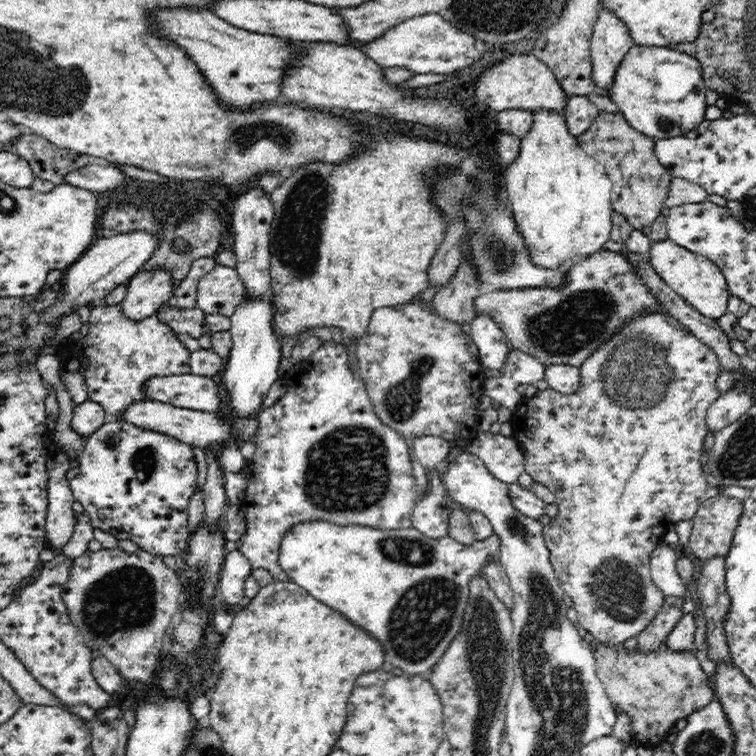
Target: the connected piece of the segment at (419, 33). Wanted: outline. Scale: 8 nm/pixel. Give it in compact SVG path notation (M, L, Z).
M422 15L389 28L376 40L361 43L360 50L382 68L404 67L413 74L453 74L480 61L493 48L490 42L466 34L442 15Z

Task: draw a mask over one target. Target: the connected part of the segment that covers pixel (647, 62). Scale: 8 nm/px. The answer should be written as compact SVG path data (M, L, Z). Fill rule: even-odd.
M661 46L632 48L622 59L612 88L612 102L630 127L654 140L676 138L704 122L707 86L702 65L691 54Z

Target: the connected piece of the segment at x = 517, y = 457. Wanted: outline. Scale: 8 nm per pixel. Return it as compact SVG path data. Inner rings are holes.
M479 431L465 446L482 460L490 473L508 485L516 483L525 470L525 456L512 436Z

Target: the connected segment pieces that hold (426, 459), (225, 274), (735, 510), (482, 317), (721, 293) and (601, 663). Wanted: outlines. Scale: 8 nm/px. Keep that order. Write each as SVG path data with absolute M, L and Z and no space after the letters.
M438 436L414 437L412 442L412 458L418 460L423 467L435 469L446 461L453 444Z
M217 264L199 282L197 306L205 314L222 314L231 317L238 305L247 297L246 287L238 271Z
M723 492L702 502L698 507L685 553L694 560L708 562L712 558L725 558L733 542L733 536L743 513L743 501L726 496Z
M482 312L470 322L469 334L478 349L479 360L487 370L501 370L508 358L511 347L506 335L497 322L489 315Z
M665 238L655 241L649 248L650 265L666 284L677 292L690 306L708 318L718 319L726 314L726 305L730 293L726 286L726 279L715 262L708 257L691 252L676 242Z
M665 644L650 654L626 651L622 645L608 647L597 645L596 670L604 689L618 710L632 717L633 740L639 745L652 747L666 741L681 718L710 704L714 700L713 689L707 675L702 671L697 655L691 651L670 651Z

